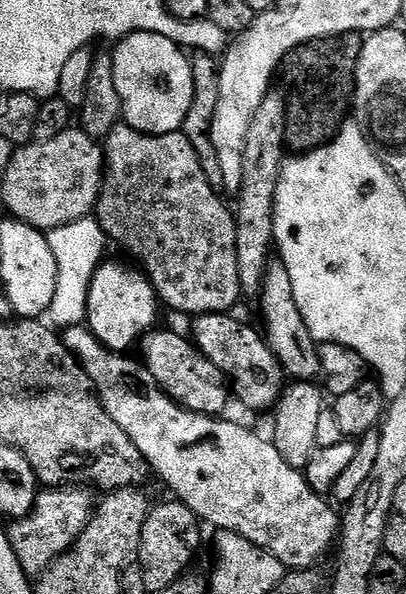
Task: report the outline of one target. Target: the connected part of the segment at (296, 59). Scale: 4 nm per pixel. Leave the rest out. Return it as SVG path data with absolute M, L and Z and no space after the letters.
M358 34L325 36L293 48L282 61L281 75L286 75L290 83L286 101L286 146L291 153L314 152L324 147L347 123L362 42L363 37Z

